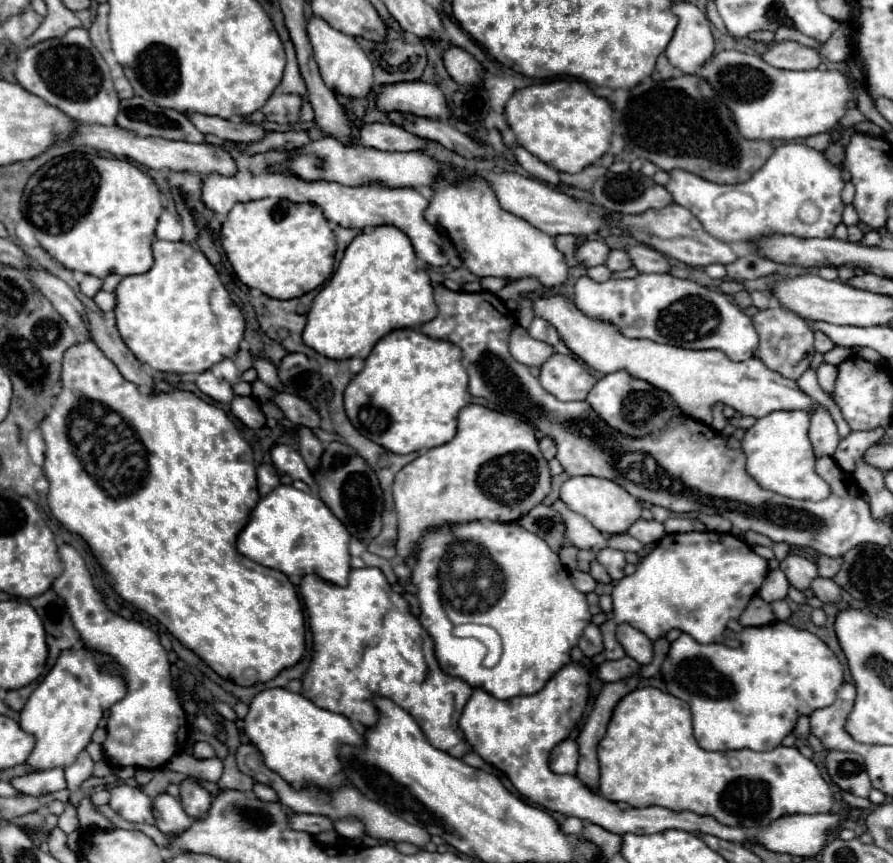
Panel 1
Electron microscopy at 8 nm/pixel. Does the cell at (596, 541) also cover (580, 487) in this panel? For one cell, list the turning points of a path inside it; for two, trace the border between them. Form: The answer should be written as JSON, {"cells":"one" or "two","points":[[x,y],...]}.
{"cells":"two","points":[[564,505],[571,509],[571,511],[586,517],[601,533],[608,536]]}

